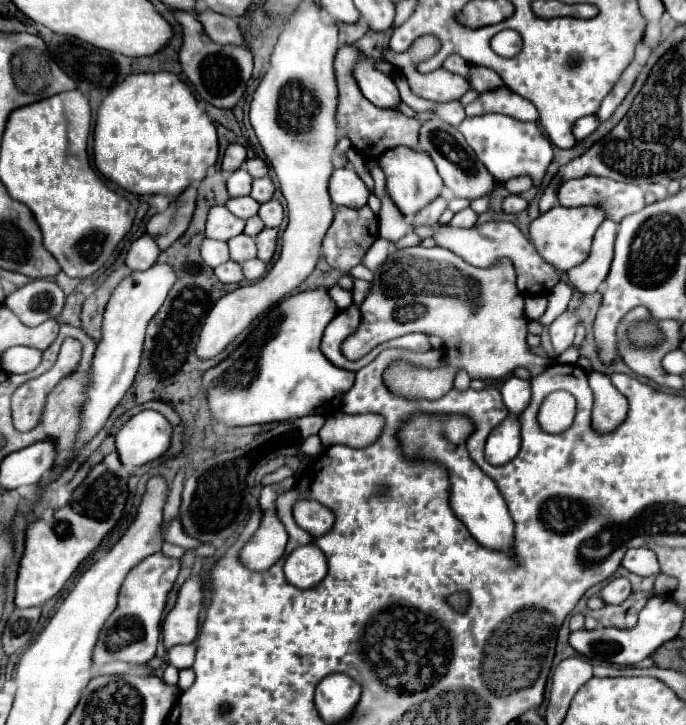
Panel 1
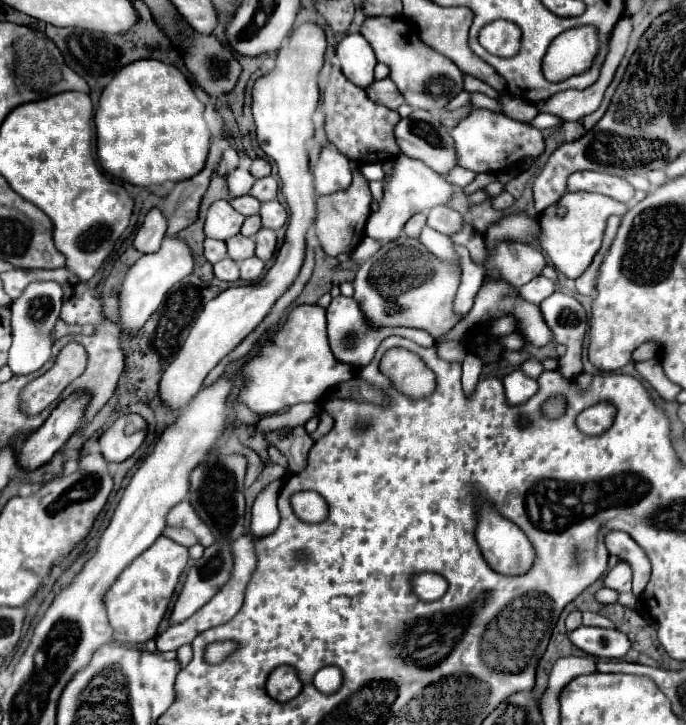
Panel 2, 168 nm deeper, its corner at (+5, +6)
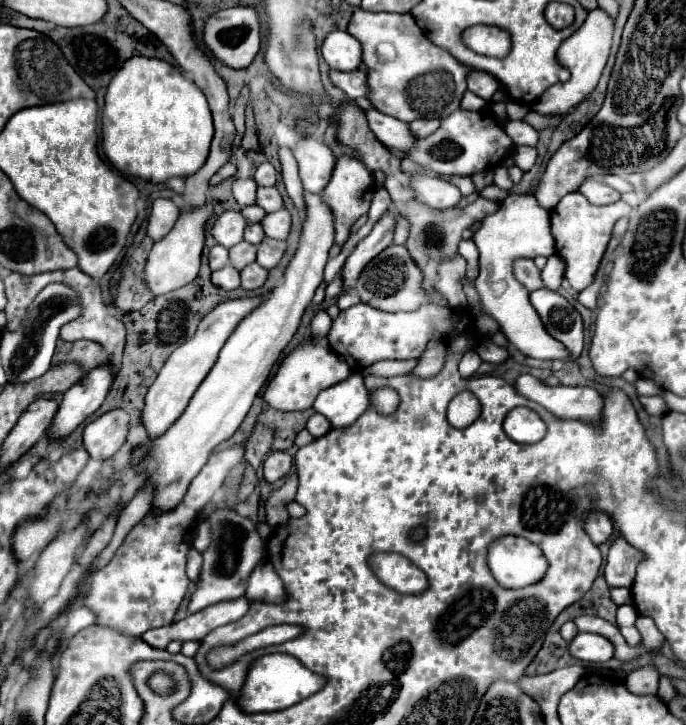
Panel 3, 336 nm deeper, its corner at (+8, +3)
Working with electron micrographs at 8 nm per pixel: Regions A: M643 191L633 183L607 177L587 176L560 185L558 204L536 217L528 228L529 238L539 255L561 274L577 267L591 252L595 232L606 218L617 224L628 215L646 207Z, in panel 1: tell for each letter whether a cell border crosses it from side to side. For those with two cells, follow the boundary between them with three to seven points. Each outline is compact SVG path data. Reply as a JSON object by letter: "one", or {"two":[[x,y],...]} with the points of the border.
{"A":{"two":[[557,204],[563,206],[598,206],[607,217]]}}

